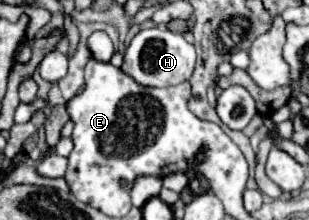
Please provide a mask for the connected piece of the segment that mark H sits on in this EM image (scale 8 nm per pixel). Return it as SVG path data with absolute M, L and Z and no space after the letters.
M160 24L148 30L140 30L132 38L124 54L122 70L142 86L174 86L186 82L192 76L194 64L196 64L194 46L188 44L182 34L170 32L164 24Z

